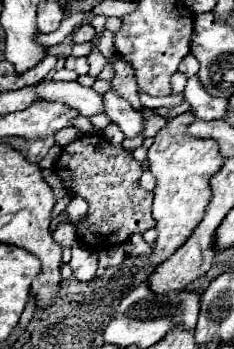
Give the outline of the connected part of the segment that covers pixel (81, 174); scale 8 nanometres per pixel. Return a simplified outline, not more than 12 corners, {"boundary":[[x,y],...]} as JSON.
{"boundary":[[104,136],[64,146],[56,172],[108,246],[154,228],[142,164]]}

